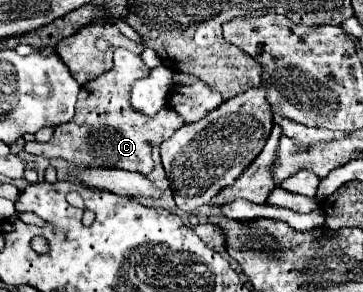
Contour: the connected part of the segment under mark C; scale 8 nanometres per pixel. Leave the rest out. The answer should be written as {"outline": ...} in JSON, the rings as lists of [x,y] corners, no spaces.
{"outline":[[[115,49],[113,69],[89,81],[87,87],[81,87],[73,119],[59,125],[51,141],[27,141],[25,149],[31,155],[43,155],[49,159],[61,157],[71,165],[125,169],[149,175],[153,171],[151,149],[161,141],[169,139],[183,123],[181,117],[169,107],[163,107],[157,119],[145,119],[141,117],[141,113],[133,111],[129,103],[129,87],[135,79],[141,79],[147,73],[149,67],[143,63],[139,55],[127,49]]]}

